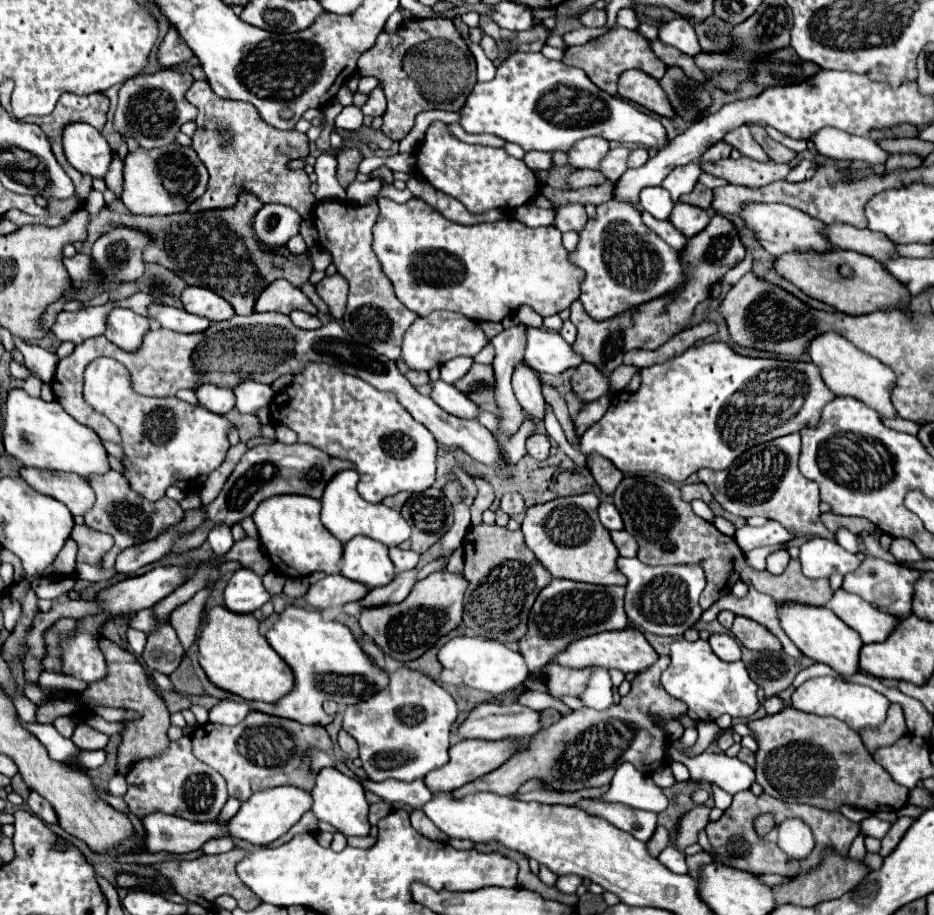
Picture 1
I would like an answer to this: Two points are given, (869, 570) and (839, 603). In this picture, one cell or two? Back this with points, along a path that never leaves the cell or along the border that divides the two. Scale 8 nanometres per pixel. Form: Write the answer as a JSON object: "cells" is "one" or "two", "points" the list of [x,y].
{"cells":"two","points":[[842,587],[849,593],[857,594],[862,600],[869,602],[880,612],[897,617]]}

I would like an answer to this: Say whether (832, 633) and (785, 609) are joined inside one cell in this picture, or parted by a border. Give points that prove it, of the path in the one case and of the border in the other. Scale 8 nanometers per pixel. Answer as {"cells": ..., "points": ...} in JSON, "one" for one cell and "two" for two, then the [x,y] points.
{"cells":"one","points":[[809,624]]}

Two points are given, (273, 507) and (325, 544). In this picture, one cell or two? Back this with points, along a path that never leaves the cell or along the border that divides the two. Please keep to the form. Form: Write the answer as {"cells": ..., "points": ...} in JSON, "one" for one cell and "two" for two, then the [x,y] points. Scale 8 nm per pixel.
{"cells":"one","points":[[301,542]]}

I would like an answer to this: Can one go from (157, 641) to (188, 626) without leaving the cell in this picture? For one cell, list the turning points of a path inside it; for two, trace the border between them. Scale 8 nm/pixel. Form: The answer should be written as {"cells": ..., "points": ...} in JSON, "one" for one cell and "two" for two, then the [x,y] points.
{"cells":"two","points":[[187,652],[182,644],[180,644],[176,630],[170,624],[170,616],[176,608],[188,602],[194,594],[197,594],[202,588],[206,587]]}

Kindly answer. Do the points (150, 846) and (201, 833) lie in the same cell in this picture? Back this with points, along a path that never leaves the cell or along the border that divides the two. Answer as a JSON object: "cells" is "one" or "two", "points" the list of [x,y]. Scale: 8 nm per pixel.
{"cells":"one","points":[[176,844]]}

